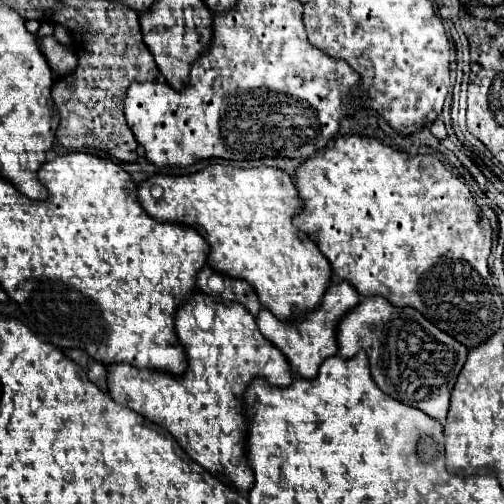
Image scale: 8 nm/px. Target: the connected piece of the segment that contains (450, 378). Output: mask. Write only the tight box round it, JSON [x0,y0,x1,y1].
[336,295,468,421]

